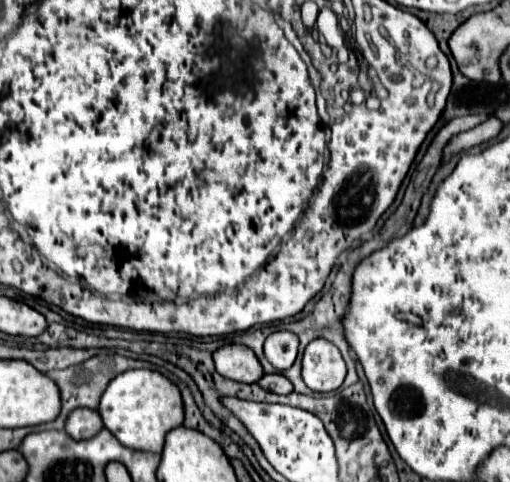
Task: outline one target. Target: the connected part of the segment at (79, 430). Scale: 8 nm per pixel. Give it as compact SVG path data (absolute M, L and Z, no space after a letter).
M74 409L66 421L66 431L74 439L92 439L102 427L102 417L94 409Z

